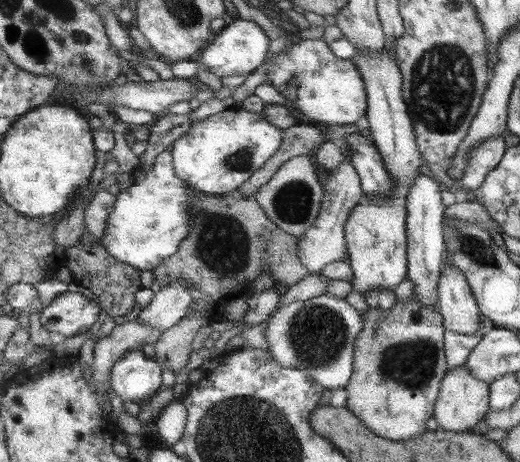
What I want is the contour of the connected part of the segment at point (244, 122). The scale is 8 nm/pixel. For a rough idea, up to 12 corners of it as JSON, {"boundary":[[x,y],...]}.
{"boundary":[[239,105],[172,146],[193,189],[236,194],[283,146]]}

